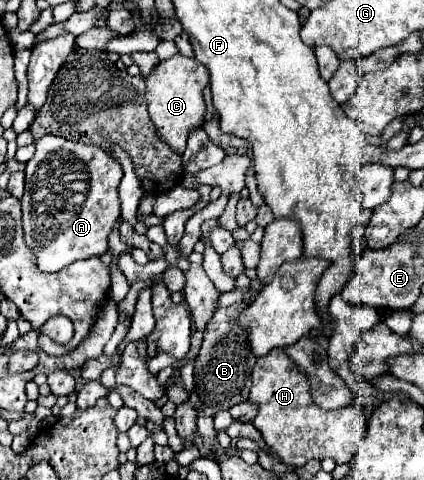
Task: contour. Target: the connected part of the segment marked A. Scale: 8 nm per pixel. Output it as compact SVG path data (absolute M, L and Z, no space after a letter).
M48 135L34 143L36 153L26 163L26 191L22 203L24 241L36 253L36 265L42 273L58 273L74 261L102 257L108 251L108 235L120 219L118 185L122 179L120 163L100 147L74 143L64 137Z

